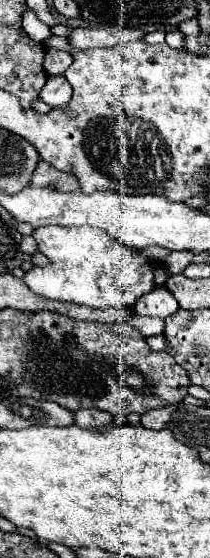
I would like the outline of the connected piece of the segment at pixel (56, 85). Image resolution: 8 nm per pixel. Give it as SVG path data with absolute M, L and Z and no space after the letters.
M48 76L46 84L44 84L42 92L40 92L40 98L46 104L50 104L52 108L64 106L72 98L72 86L64 76Z

